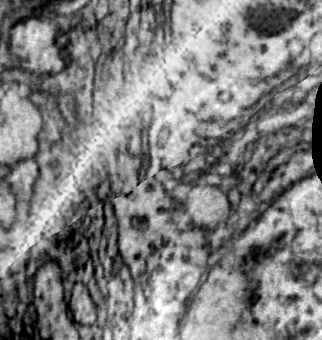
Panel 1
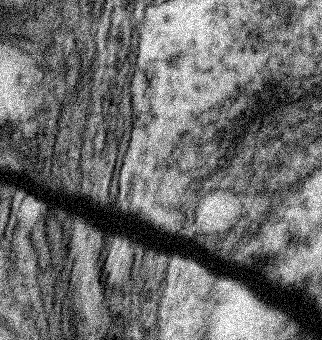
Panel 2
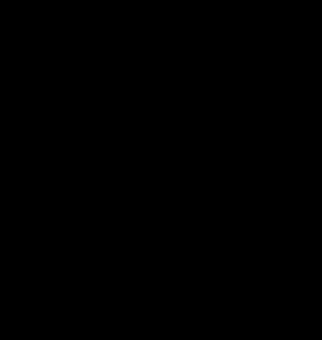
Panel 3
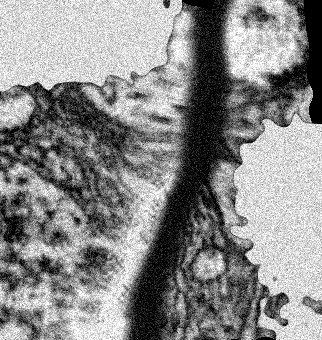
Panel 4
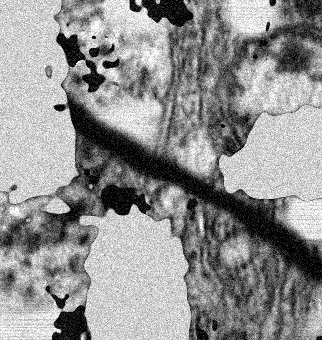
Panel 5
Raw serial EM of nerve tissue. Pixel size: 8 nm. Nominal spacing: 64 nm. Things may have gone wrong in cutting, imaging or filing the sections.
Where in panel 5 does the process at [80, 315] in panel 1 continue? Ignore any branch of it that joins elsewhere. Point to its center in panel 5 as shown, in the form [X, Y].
[236, 251]

